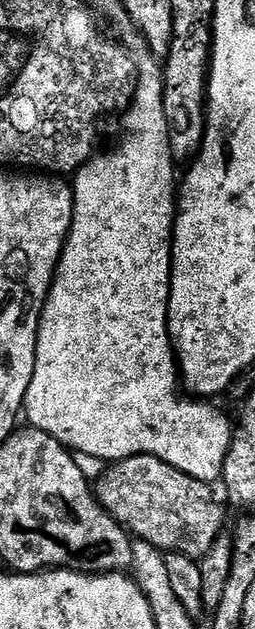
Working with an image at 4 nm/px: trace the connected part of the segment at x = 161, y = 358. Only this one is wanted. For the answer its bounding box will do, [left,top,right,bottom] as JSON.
[23,55,234,483]

